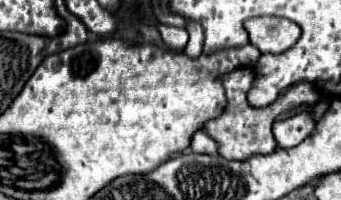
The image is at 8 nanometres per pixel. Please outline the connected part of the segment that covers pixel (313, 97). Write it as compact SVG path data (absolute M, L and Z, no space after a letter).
M252 68L232 70L230 74L224 74L220 80L222 80L222 84L226 88L228 106L222 112L220 118L206 122L204 130L206 130L206 134L210 134L218 142L218 152L226 160L244 160L244 158L250 158L254 154L270 154L270 152L274 152L276 146L278 146L276 140L272 138L272 124L274 124L274 120L280 114L286 114L286 112L290 112L290 110L294 110L298 106L310 106L310 104L316 104L320 100L320 94L314 88L310 88L310 84L302 82L302 84L296 84L290 90L286 90L270 106L266 106L266 108L252 108L248 104L248 100L246 100L246 94L248 94L248 90L252 86L252 80L254 80L254 70Z

